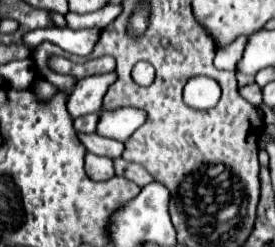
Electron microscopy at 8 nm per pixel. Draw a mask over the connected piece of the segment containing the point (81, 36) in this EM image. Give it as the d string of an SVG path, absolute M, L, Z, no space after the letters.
M49 27L49 29L33 29L23 35L23 43L33 49L41 41L57 43L61 49L75 55L89 55L95 41L99 39L99 29L67 29L67 27Z

